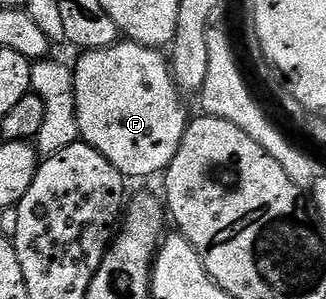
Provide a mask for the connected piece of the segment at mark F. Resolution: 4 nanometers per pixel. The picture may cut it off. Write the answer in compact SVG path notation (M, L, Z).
M120 40L112 46L88 50L78 56L79 63L74 63L73 73L80 139L101 152L101 156L105 156L105 160L109 160L109 164L113 164L113 168L117 168L117 172L121 172L124 179L162 175L173 156L177 156L177 148L181 148L189 121L187 106L183 103L184 95L171 75L168 55L153 46Z

